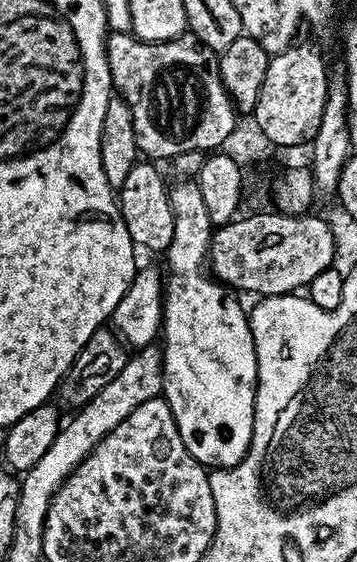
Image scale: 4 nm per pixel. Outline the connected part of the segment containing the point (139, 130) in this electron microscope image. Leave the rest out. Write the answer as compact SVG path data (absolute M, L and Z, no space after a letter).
M109 31L106 43L112 86L123 96L134 114L134 134L138 138L141 153L152 162L171 161L176 157L176 148L168 148L168 140L164 140L164 136L152 128L152 120L148 120L148 104L152 101L154 87L152 76L160 74L160 64L168 64L168 60L188 60L188 64L200 64L200 60L204 60L204 64L208 64L208 55L213 52L212 49L191 34L180 36L177 40L163 40L160 44L147 44L127 32Z

